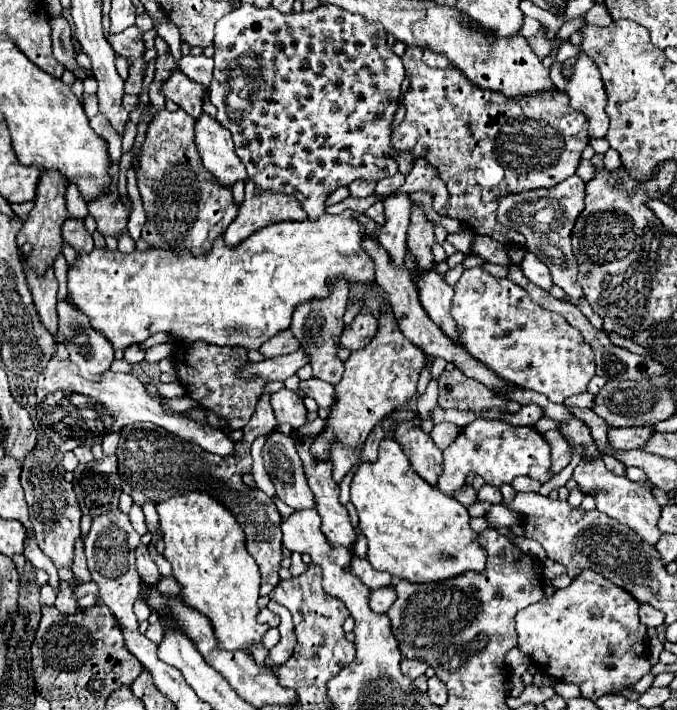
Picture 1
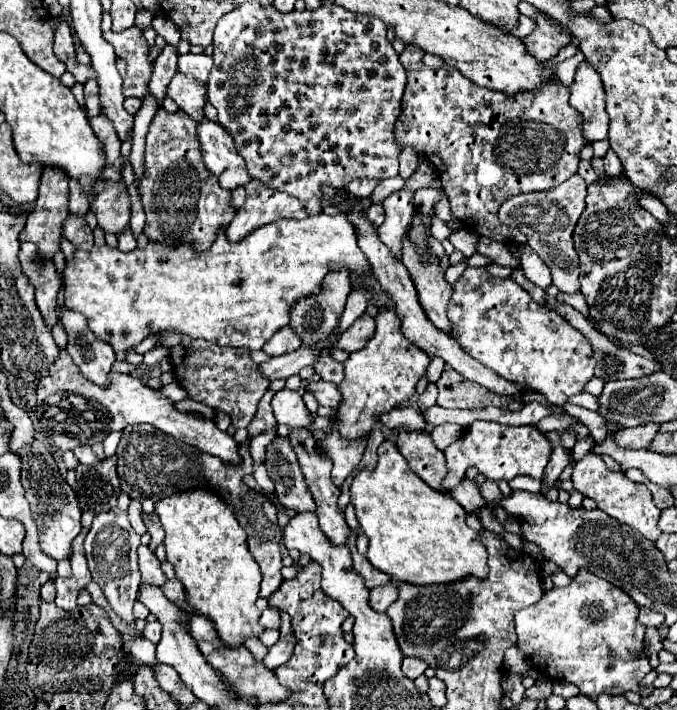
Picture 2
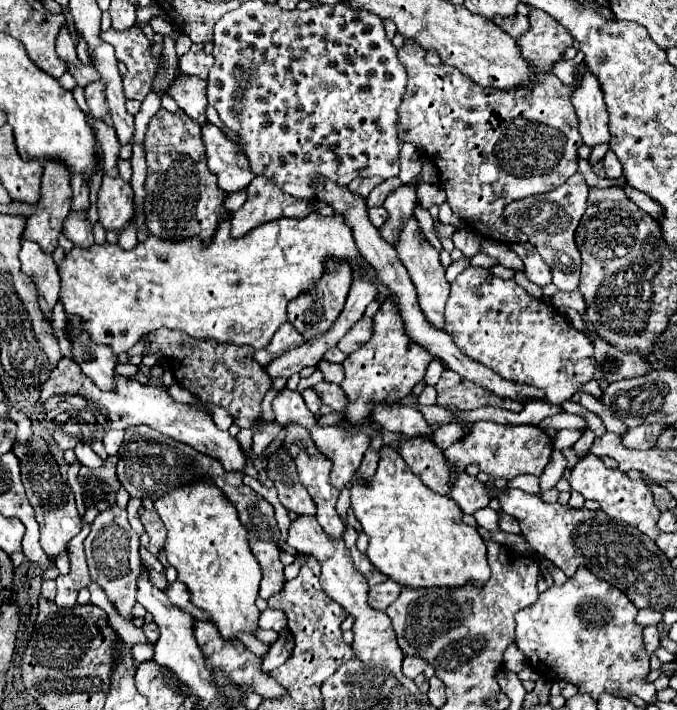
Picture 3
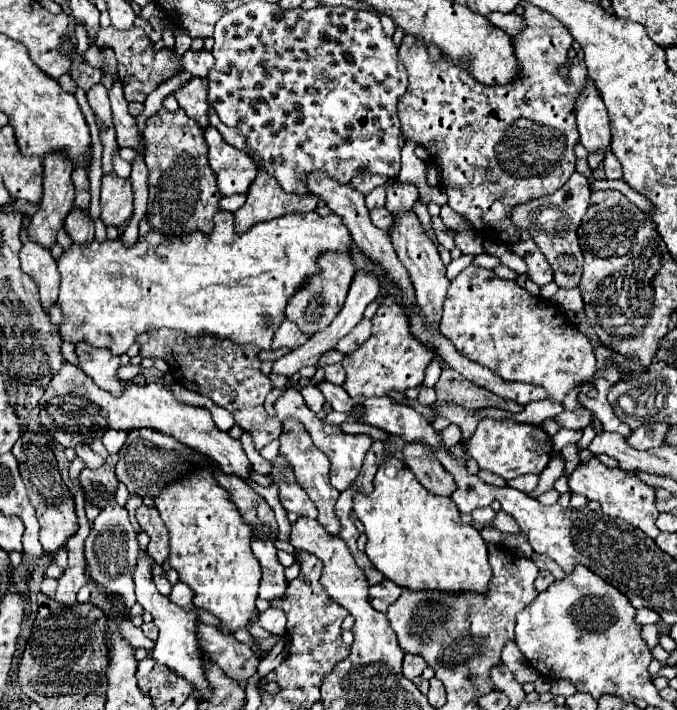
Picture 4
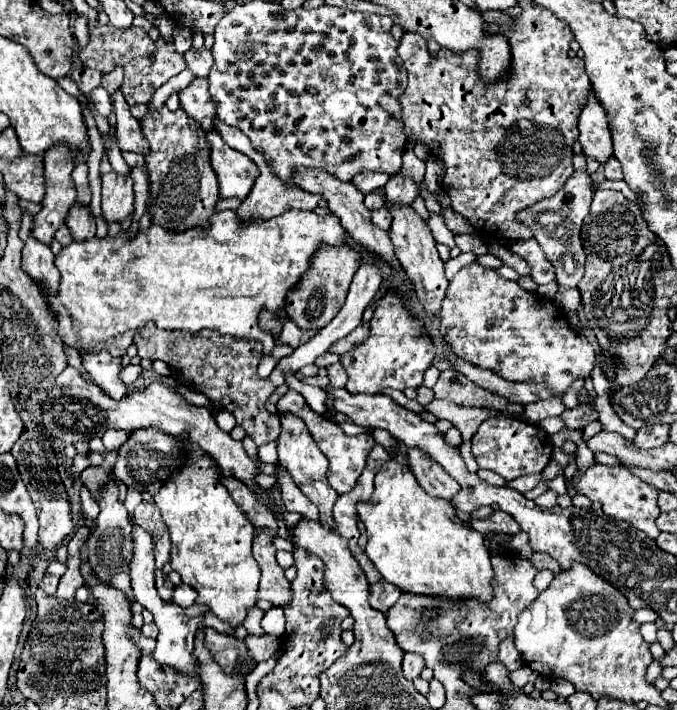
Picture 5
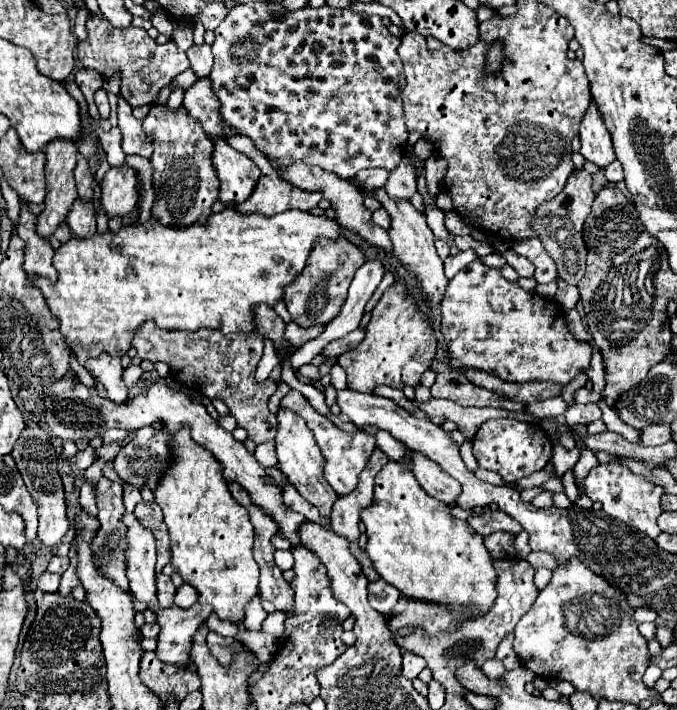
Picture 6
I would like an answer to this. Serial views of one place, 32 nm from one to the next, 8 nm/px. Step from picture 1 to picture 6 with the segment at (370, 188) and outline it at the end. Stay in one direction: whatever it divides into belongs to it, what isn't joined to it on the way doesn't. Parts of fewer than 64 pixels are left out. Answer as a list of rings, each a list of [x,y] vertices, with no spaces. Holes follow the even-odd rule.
[[[366,168],[356,174],[358,182],[364,186],[365,190],[374,190],[384,187],[389,173],[384,168]]]

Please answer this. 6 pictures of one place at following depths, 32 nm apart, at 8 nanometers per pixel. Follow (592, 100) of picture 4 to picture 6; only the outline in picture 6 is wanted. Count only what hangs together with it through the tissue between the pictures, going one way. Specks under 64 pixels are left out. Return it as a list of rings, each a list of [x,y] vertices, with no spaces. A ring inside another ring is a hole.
[[[590,104],[590,110],[584,114],[584,120],[580,124],[580,140],[582,140],[580,154],[598,168],[604,170],[608,164],[616,160],[610,132],[604,128],[600,112],[594,104]]]

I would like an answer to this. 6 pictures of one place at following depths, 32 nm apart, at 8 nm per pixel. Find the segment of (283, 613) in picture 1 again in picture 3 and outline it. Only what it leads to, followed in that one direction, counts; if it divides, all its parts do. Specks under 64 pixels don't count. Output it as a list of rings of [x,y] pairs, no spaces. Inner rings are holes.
[[[286,630],[284,634],[278,636],[278,640],[270,646],[268,654],[262,658],[262,672],[272,672],[280,664],[284,664],[290,652],[292,652],[292,634]]]

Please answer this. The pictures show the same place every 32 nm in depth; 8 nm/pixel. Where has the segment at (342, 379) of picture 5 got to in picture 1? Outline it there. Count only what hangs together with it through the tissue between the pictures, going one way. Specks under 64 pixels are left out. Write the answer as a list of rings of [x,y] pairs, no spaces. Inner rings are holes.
[[[332,278],[330,280],[330,294],[324,298],[314,298],[308,300],[304,304],[298,304],[292,312],[292,324],[290,330],[294,332],[294,336],[300,340],[300,348],[304,348],[310,354],[310,366],[314,370],[314,376],[330,382],[330,384],[338,384],[342,380],[342,372],[344,372],[344,362],[340,362],[336,358],[338,352],[338,336],[344,328],[342,324],[342,316],[344,316],[344,308],[348,304],[348,282],[344,278]]]

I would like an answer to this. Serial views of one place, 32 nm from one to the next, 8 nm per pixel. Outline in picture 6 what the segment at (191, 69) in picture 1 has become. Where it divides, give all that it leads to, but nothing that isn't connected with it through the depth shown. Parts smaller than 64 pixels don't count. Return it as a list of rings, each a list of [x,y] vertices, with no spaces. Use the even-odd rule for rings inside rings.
[[[208,44],[202,46],[192,46],[188,50],[188,58],[190,58],[190,68],[198,74],[198,76],[208,76],[212,70],[212,52]]]

